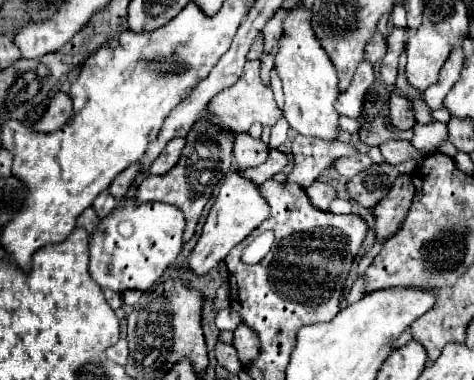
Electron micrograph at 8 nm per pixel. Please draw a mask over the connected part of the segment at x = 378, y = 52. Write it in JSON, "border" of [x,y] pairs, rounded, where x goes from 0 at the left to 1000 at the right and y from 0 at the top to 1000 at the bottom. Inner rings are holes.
{"border":[[[793,82],[793,92],[785,97],[789,108],[781,108],[781,118],[772,118],[772,161],[781,161],[785,171],[806,161],[806,150],[814,145],[814,108],[806,103],[806,92]]]}

